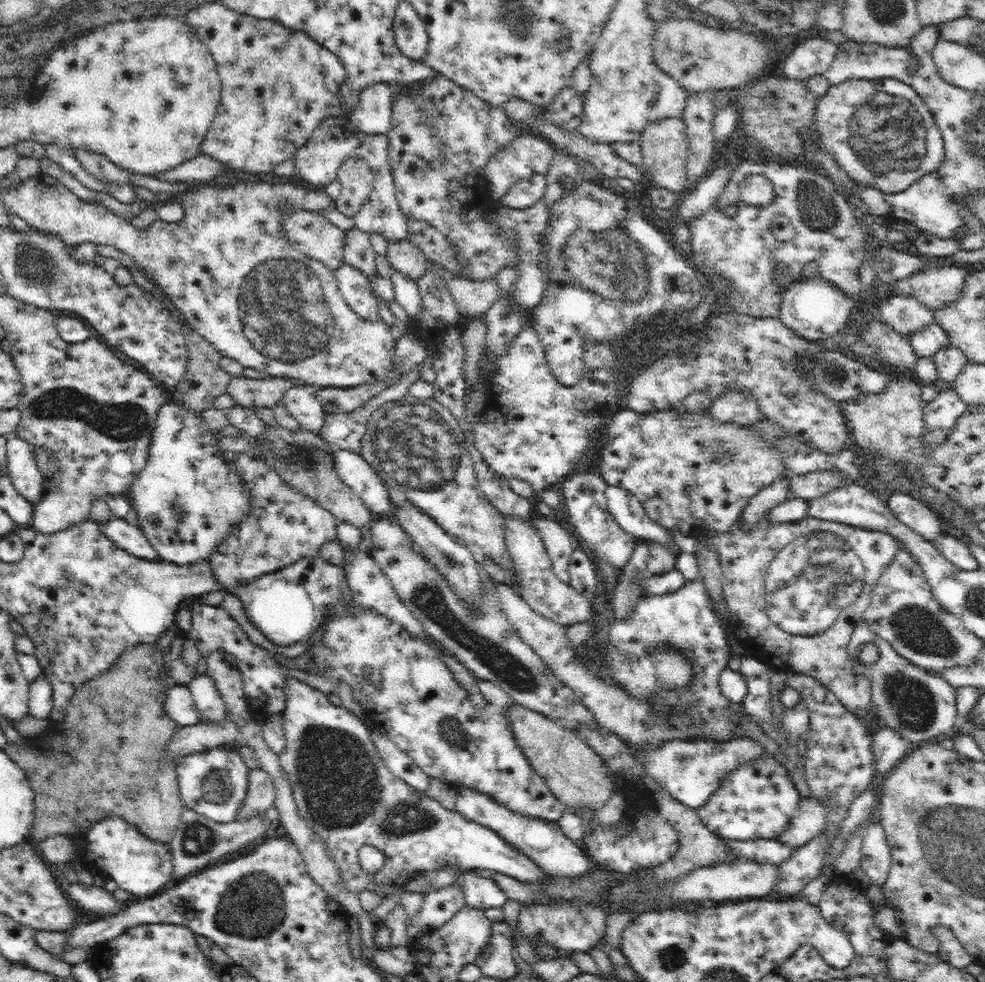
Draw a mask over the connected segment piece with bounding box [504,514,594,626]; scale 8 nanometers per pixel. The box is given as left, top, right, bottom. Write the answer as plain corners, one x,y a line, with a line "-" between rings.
504,514
504,527
506,527
506,547
514,569
520,577
520,595
528,606
538,614
552,619
563,625
573,625
593,618
591,599
581,595
569,583
563,583
553,571
553,564
543,545
543,540
537,528
531,522
530,516
507,516

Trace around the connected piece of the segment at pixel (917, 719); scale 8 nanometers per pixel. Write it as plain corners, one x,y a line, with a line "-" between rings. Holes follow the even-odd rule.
864,620
856,623
847,651
848,658
855,661
852,668
854,673
872,679
871,701
880,724
896,730
912,747
925,744
927,740
942,734
954,732
958,720
956,690
947,680
930,674
927,669
917,668
900,656
887,640
876,636
-
862,644
875,644
878,647
878,660
871,665
866,665
856,658

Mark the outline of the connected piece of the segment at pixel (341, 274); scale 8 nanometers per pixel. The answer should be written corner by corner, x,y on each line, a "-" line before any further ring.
343,264
335,271
335,278
344,300
360,318
370,323
382,319
378,298
372,291
369,275
350,264

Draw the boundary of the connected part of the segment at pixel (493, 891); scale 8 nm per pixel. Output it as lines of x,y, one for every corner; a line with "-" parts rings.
478,870
464,871
456,882
464,893
466,904
477,909
498,908
509,899
494,880
478,873

